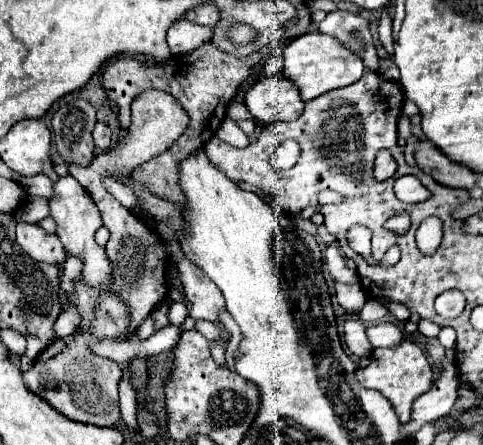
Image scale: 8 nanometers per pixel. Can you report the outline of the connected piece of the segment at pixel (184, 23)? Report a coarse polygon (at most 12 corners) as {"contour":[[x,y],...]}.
{"contour":[[186,16],[170,26],[170,52],[184,54],[212,38],[212,26]]}

